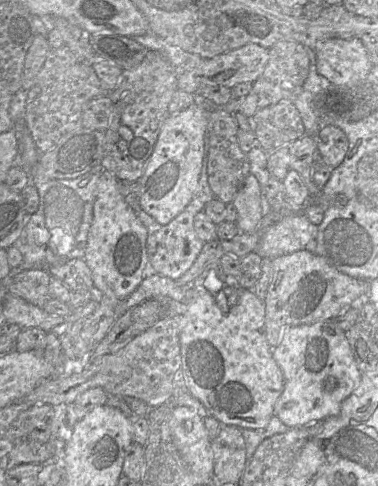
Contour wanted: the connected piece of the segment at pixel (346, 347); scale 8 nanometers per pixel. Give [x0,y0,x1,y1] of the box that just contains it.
[273,320,362,428]

